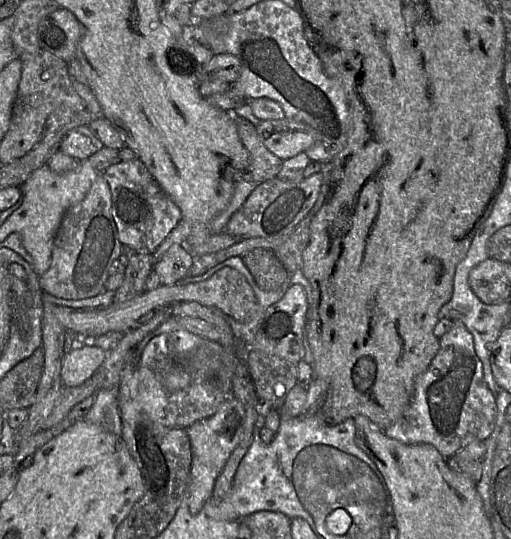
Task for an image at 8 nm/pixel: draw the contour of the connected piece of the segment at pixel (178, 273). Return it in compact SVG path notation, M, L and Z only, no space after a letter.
M181 244L172 245L155 263L154 271L162 285L172 285L189 275L193 253Z

